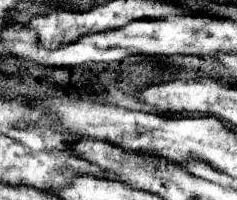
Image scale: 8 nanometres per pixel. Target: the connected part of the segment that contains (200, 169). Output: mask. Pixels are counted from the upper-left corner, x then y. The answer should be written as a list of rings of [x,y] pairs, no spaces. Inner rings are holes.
[[[188,161],[188,163],[182,163],[182,165],[184,165],[184,169],[194,171],[196,177],[202,177],[202,179],[208,179],[208,181],[218,183],[218,173],[216,173],[216,169],[212,169],[208,163],[202,163],[202,161]]]

